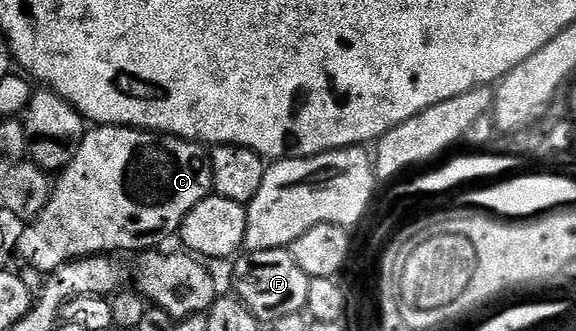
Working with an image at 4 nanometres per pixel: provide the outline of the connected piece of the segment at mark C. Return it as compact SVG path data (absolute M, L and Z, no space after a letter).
M100 125L87 130L77 155L59 174L44 211L29 222L18 237L18 249L34 261L42 275L49 275L79 257L126 251L146 251L181 228L188 211L211 196L214 187L209 148L175 133L134 129L124 125Z

